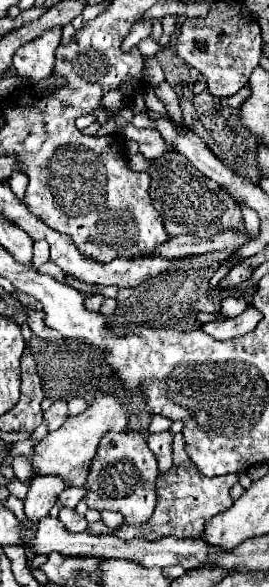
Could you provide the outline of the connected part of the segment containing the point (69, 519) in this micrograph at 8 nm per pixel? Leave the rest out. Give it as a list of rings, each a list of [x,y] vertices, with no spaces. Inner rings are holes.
[[[61,509],[59,511],[59,519],[65,525],[65,529],[71,531],[71,533],[83,533],[87,529],[85,517],[79,517],[73,509]]]

